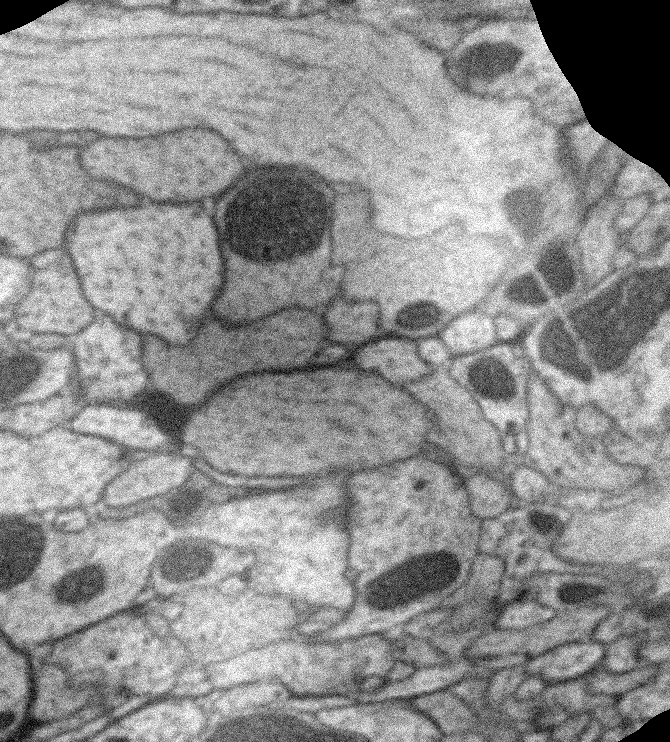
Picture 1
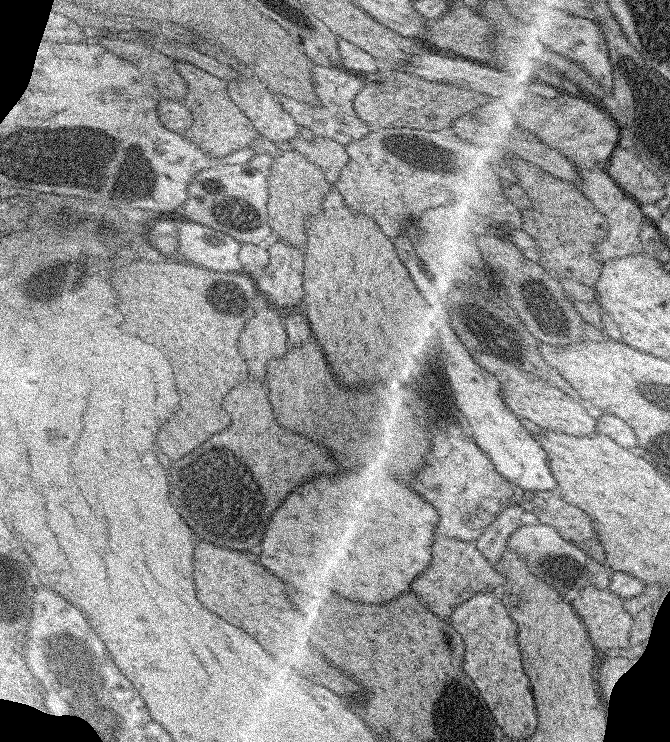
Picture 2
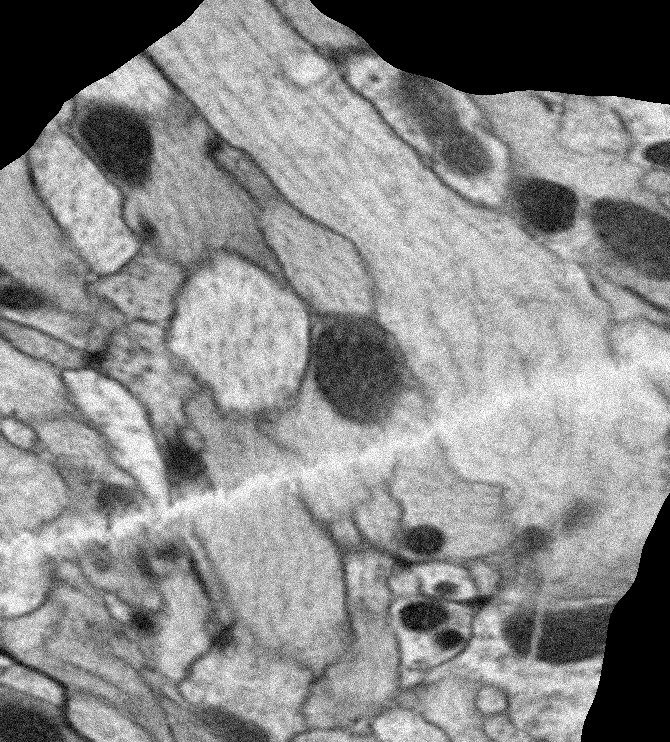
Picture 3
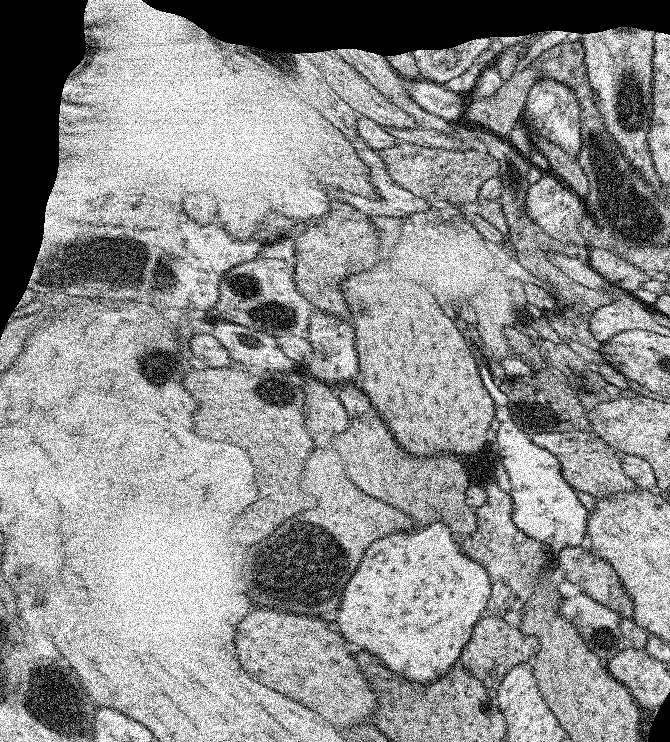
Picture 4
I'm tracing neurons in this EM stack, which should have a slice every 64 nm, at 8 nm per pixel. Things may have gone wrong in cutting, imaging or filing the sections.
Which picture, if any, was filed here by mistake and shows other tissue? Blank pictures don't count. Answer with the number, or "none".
none

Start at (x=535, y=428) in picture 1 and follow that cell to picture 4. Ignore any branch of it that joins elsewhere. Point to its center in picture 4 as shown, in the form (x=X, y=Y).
(x=240, y=210)

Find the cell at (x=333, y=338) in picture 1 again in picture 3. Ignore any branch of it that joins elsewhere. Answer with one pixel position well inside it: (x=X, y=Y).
(x=378, y=519)

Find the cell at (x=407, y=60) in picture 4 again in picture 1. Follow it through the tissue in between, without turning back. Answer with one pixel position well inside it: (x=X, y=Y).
(x=601, y=682)

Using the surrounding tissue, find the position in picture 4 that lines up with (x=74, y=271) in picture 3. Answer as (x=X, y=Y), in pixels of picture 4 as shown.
(x=545, y=666)

